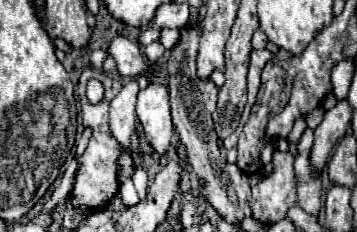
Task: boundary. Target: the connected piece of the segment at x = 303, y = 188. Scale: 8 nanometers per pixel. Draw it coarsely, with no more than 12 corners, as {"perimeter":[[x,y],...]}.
{"perimeter":[[306,129],[294,161],[298,201],[306,213],[320,211],[322,185],[312,175],[308,151],[314,131]]}

